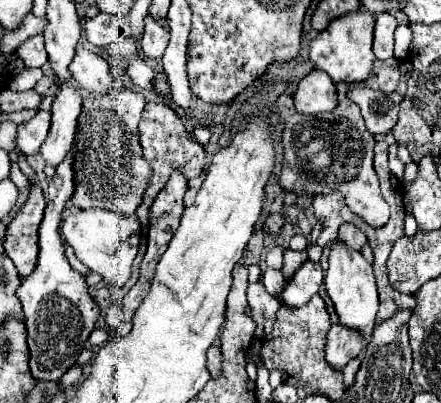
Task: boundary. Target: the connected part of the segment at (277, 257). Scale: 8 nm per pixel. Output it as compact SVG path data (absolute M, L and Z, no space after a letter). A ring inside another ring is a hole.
M275 246L275 248L271 248L271 250L267 252L265 264L267 264L267 268L281 270L281 264L283 264L283 248L281 248L281 246Z

